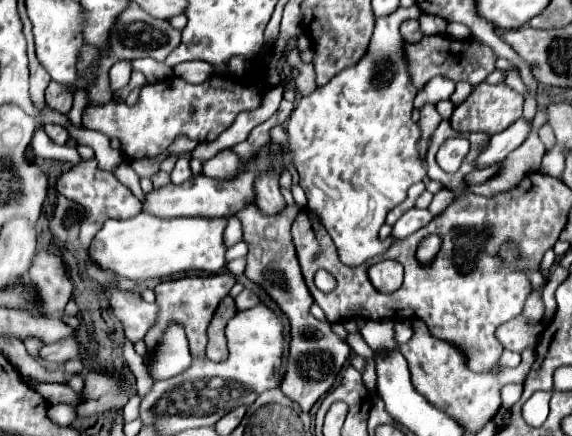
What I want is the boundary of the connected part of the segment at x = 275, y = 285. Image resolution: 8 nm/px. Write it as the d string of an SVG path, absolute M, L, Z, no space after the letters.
M252 204L238 212L236 216L242 220L244 226L244 240L248 242L248 266L246 266L246 278L262 286L270 298L280 306L280 310L290 318L292 326L292 342L290 342L290 356L288 356L288 366L282 382L282 392L292 398L304 412L308 412L314 402L324 396L332 384L336 382L336 376L340 374L342 366L346 364L350 356L350 346L332 332L330 322L318 320L310 314L312 306L312 296L304 284L300 264L296 258L294 242L292 242L292 216L300 212L298 206L286 206L286 210L278 216L266 216L260 214L258 206Z

